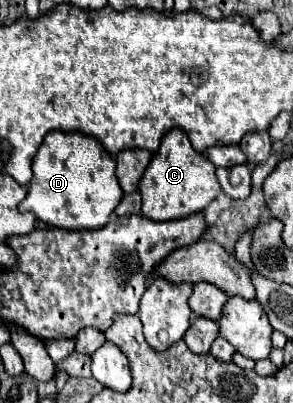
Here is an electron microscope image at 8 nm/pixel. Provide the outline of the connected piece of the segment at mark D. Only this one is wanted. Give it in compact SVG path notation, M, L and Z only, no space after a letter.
M49 132L33 156L31 170L33 178L19 210L33 212L41 222L53 228L103 228L123 196L115 176L115 160L101 142L81 132Z

